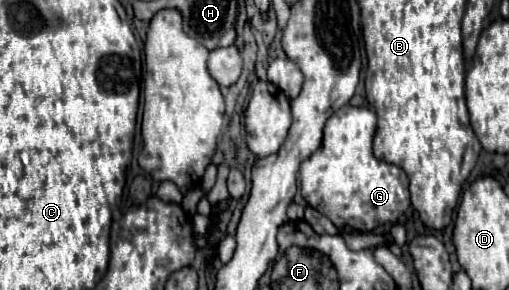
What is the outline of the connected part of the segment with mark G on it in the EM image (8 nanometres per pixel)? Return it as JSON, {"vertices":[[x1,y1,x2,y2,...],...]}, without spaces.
{"vertices":[[355,106,339,108,325,122,319,150,299,166,303,198,337,228,349,226,359,232,371,232,383,224,395,224,411,204,407,174,399,166,373,156,375,126,375,110]]}

